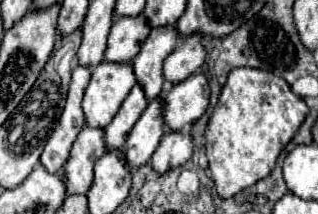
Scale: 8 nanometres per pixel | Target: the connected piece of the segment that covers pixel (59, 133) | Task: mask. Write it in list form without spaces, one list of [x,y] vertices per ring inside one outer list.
[[[77,65],[73,69],[63,115],[41,153],[41,165],[45,165],[45,169],[49,169],[49,173],[57,173],[63,167],[75,137],[79,135],[79,131],[85,125],[83,111],[81,111],[81,99],[89,85],[89,77],[91,77],[91,73],[87,67]]]

